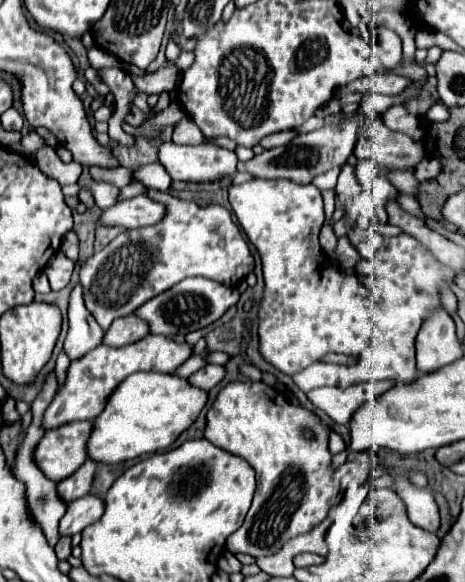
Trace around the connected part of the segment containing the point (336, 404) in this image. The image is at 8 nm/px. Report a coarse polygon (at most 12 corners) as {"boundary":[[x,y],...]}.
{"boundary":[[393,380],[347,388],[323,386],[307,398],[339,424],[393,386]]}

